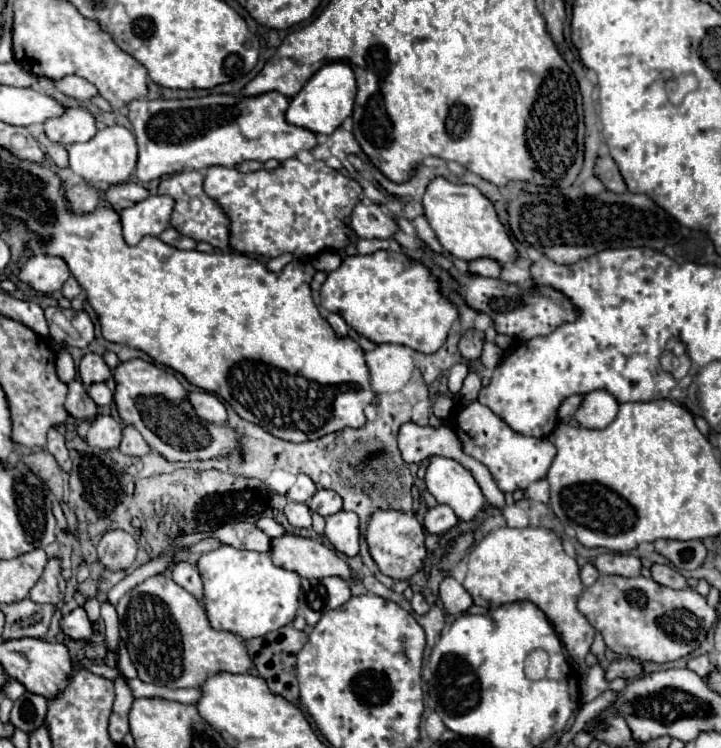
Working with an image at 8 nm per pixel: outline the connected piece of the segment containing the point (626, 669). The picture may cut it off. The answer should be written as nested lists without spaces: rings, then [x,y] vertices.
[[[621,658],[621,660],[615,660],[609,664],[607,672],[605,672],[605,680],[611,682],[615,678],[625,678],[625,680],[633,680],[633,678],[639,678],[641,674],[641,666],[631,660],[631,658]]]

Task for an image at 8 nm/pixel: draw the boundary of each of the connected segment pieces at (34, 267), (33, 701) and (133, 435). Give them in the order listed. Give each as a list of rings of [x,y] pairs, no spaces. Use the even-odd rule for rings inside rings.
[[[45,252],[31,256],[19,274],[19,278],[25,284],[33,286],[35,290],[39,290],[43,294],[61,290],[63,282],[69,276],[71,276],[71,272],[69,272],[69,266],[63,262],[63,258],[49,256]]]
[[[25,692],[21,698],[13,702],[11,710],[11,724],[23,732],[31,732],[33,728],[41,726],[47,714],[45,698],[39,694]]]
[[[125,426],[119,450],[129,456],[145,456],[151,448],[147,446],[147,442],[143,442],[143,436],[133,426]]]

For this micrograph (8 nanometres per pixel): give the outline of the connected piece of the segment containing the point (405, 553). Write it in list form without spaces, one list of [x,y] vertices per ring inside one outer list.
[[[377,510],[367,526],[367,544],[369,552],[379,566],[379,570],[395,580],[409,580],[417,570],[421,570],[423,560],[427,556],[425,548],[425,532],[417,522],[413,512],[397,512],[397,510]]]

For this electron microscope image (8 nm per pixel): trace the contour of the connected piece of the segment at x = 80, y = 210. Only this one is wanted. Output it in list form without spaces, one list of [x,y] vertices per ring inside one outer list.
[[[79,182],[79,184],[71,186],[65,192],[65,198],[67,198],[67,204],[71,206],[71,210],[75,210],[75,214],[89,214],[89,212],[97,210],[97,206],[101,204],[97,186],[89,184],[89,182]]]

